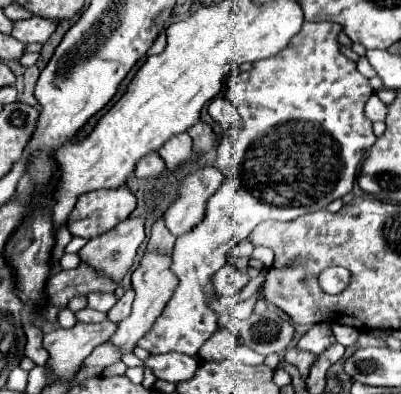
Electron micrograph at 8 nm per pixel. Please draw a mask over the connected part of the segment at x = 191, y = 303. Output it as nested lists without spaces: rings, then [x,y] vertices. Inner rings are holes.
[[[303,22],[301,34],[297,34],[299,44],[291,42],[281,54],[255,62],[247,72],[233,72],[229,76],[227,98],[239,112],[241,126],[231,128],[217,148],[217,166],[224,180],[217,194],[209,198],[205,222],[175,242],[171,272],[177,276],[179,284],[153,324],[153,332],[139,342],[149,354],[181,352],[197,356],[203,342],[217,332],[221,316],[209,306],[209,300],[215,294],[213,274],[227,264],[227,252],[248,238],[257,224],[265,220],[295,220],[313,210],[321,210],[329,202],[351,192],[357,178],[357,166],[377,138],[371,130],[371,122],[363,114],[363,106],[373,90],[369,88],[367,78],[357,72],[357,64],[341,52],[339,34],[341,26],[333,22]],[[271,190],[287,190],[287,206],[273,206],[263,198],[253,196]]]

